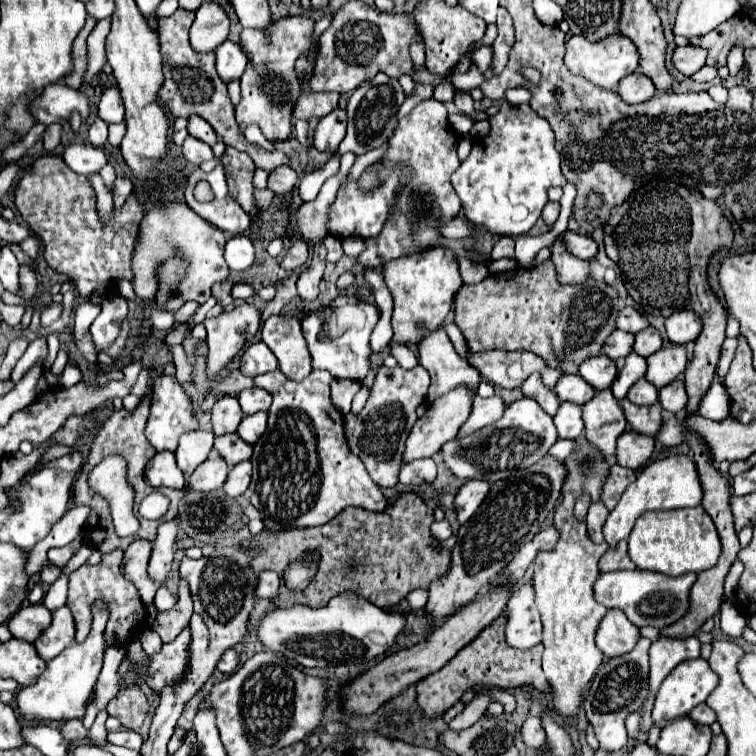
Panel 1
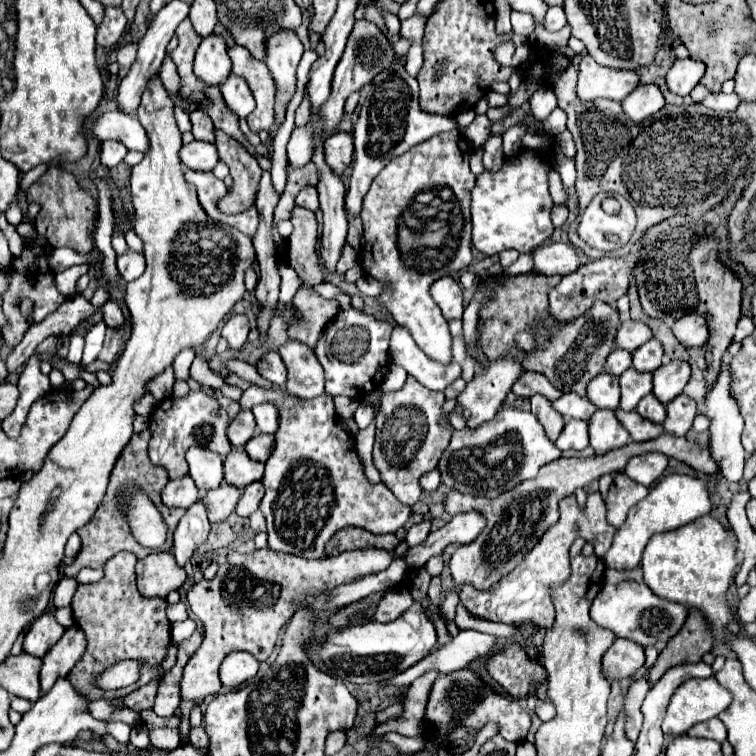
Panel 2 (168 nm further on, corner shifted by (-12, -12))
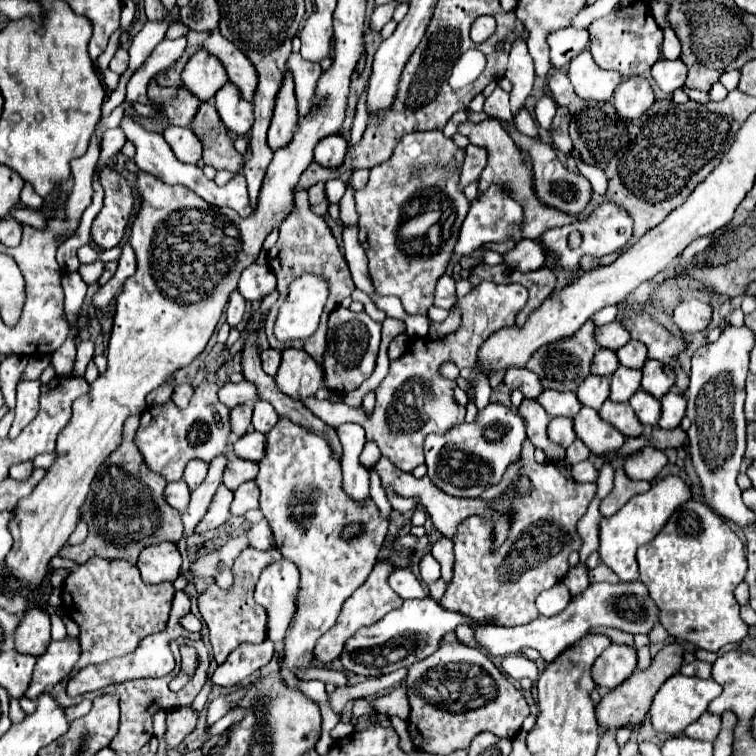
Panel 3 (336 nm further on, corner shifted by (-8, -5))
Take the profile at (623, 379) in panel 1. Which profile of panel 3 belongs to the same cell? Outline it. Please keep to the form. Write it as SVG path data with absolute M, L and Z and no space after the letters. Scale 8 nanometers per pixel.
M618 367L616 373L612 373L610 377L612 387L610 387L610 399L620 403L620 401L628 401L638 389L640 389L640 381L642 381L642 371L640 369L628 369L628 367Z

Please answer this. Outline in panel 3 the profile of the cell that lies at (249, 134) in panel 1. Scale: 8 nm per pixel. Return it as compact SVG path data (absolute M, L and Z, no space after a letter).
M230 81L214 95L216 109L224 125L234 133L248 133L252 129L252 103L244 101L240 89Z

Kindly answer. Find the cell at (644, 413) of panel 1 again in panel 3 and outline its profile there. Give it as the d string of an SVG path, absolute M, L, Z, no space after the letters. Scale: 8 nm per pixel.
M604 401L604 405L600 407L600 417L604 417L604 421L608 421L610 425L614 425L622 435L626 437L638 437L642 435L642 423L636 417L634 409L630 407L630 403L614 403L614 401Z

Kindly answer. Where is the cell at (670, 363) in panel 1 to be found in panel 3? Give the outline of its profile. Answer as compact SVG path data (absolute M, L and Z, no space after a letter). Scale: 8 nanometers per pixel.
M648 359L642 373L644 373L642 389L648 391L650 395L654 395L656 399L660 399L664 393L668 393L670 387L674 387L674 383L676 383L676 371L670 365L664 365L656 359Z

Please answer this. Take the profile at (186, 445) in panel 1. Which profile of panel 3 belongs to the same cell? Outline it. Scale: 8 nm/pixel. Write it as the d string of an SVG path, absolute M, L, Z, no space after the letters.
M200 459L188 461L186 471L184 471L184 481L186 481L186 485L188 485L190 489L196 489L196 487L204 481L204 477L206 477L206 473L208 473L208 465L210 465L210 463L200 461Z

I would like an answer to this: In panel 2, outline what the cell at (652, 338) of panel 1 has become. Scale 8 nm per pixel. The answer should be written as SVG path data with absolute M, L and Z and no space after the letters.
M648 340L646 344L642 344L640 348L636 348L636 352L632 352L632 366L638 372L654 372L660 364L662 364L662 346L658 340Z

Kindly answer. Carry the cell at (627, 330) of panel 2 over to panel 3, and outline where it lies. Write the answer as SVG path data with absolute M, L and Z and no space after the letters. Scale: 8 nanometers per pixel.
M620 319L612 321L612 323L606 323L602 327L596 327L596 341L600 347L606 347L606 349L612 349L612 351L618 351L620 347L624 347L628 341L630 341L630 333L628 329L624 329L624 323Z

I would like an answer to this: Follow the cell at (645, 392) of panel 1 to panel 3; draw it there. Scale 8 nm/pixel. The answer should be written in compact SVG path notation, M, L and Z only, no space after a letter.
M638 389L632 397L630 397L630 405L634 407L638 419L644 425L656 425L660 419L660 401L656 397L652 397L650 393L646 393L644 389Z

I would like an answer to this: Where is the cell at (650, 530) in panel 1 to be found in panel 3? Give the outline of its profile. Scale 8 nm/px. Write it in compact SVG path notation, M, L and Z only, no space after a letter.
M694 499L684 503L660 533L638 549L638 565L640 581L656 601L660 623L672 637L718 651L726 643L742 643L748 635L748 625L740 619L740 605L734 599L734 589L746 575L744 545L706 503Z

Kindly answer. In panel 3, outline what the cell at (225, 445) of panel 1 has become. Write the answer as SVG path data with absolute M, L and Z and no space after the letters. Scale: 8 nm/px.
M234 453L228 455L228 469L224 469L224 485L234 491L240 483L252 481L258 475L258 463L244 461Z

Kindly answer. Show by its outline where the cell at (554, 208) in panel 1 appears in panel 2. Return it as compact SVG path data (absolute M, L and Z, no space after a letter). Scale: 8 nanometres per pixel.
M554 204L552 206L552 224L560 228L566 222L566 218L568 218L568 208L564 204Z

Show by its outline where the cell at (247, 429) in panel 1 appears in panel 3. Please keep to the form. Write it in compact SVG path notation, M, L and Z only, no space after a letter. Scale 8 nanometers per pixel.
M248 431L244 437L238 437L232 445L234 453L240 459L248 459L248 461L260 461L266 453L266 435L258 433L258 431Z

